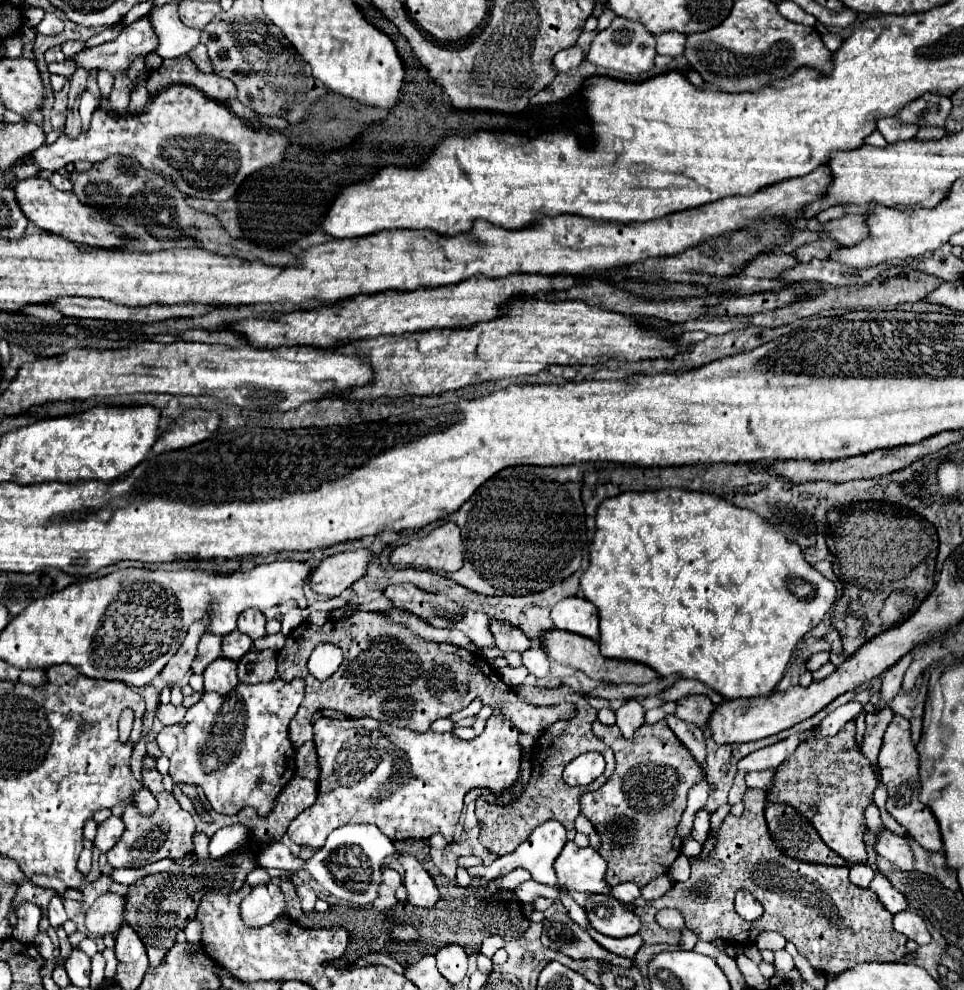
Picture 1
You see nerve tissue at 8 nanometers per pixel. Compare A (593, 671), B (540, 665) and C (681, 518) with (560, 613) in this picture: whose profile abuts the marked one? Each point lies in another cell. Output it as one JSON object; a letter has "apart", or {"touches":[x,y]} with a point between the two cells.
{"A":{"touches":[575,633]},"B":"apart","C":{"touches":[596,609]}}

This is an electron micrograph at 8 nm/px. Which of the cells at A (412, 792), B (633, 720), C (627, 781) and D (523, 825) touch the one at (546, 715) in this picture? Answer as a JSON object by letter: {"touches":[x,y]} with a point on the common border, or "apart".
{"A":{"touches":[389,723]},"B":"apart","C":"apart","D":{"touches":[547,705]}}

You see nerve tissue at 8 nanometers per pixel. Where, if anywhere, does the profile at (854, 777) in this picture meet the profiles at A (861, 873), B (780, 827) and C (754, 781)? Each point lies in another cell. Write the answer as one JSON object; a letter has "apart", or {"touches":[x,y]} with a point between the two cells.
{"A":{"touches":[857,861]},"B":{"touches":[814,828]},"C":{"touches":[771,781]}}

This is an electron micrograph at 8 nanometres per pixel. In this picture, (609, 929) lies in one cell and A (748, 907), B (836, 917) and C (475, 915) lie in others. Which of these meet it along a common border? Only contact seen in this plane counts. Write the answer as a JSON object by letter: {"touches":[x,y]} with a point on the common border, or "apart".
{"A":"apart","B":{"touches":[639,920]},"C":"apart"}

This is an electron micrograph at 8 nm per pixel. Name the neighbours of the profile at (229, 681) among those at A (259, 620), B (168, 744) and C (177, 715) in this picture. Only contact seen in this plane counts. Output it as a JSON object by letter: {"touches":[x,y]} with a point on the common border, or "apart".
{"A":"apart","B":{"touches":[221,693]},"C":"apart"}

